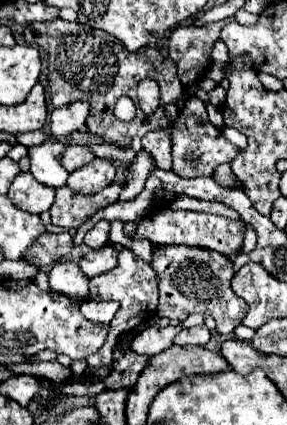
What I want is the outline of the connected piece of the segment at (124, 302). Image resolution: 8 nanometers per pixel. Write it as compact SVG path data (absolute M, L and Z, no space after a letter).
M123 249L123 251L119 251L117 267L111 269L109 273L101 275L101 277L93 277L91 285L89 285L89 291L91 291L89 299L93 299L93 301L111 301L111 299L115 299L115 301L121 303L117 315L109 323L109 337L105 339L105 345L99 349L99 353L93 353L87 359L87 365L93 367L93 369L111 367L113 347L119 343L119 337L123 333L135 329L141 321L147 321L155 315L155 311L157 311L157 277L155 277L155 271L151 269L149 263L139 259L133 251Z

